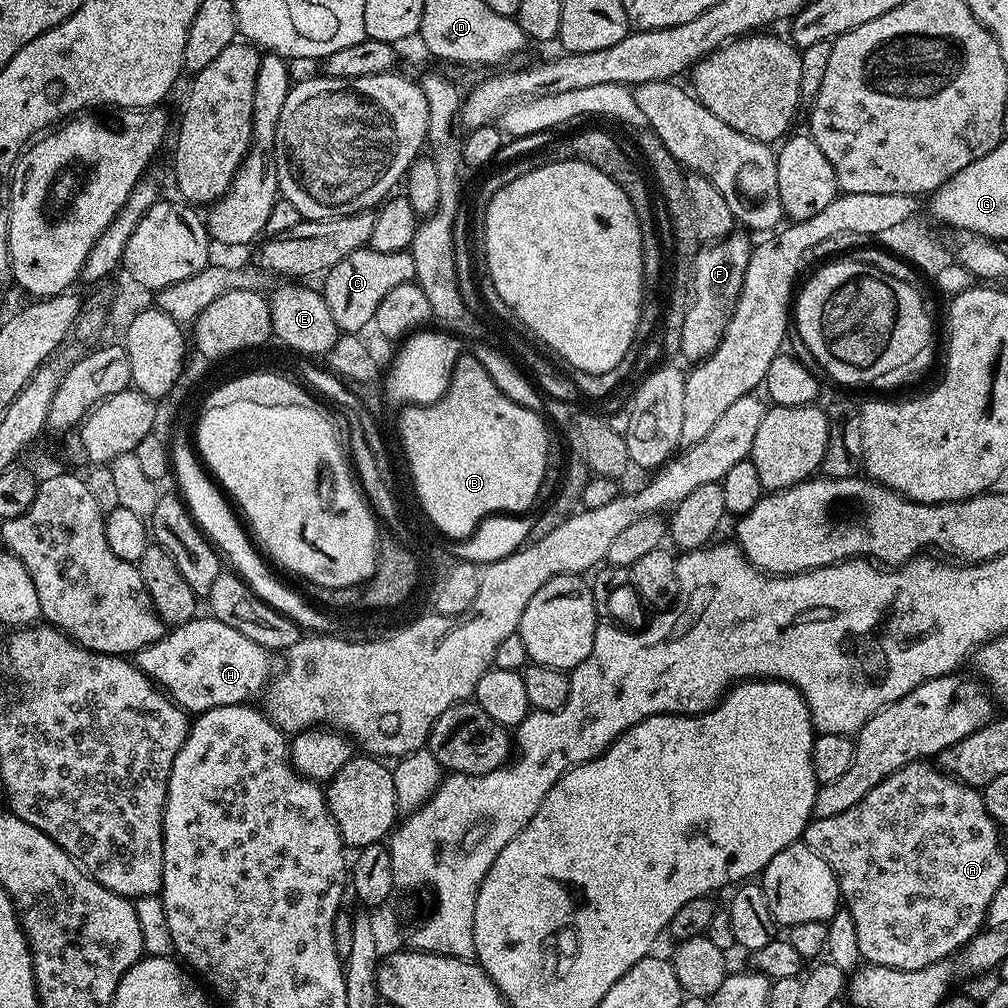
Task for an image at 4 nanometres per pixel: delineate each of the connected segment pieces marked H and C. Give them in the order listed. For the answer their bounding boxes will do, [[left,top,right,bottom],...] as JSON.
[[134,618,272,714],[322,246,416,334]]

